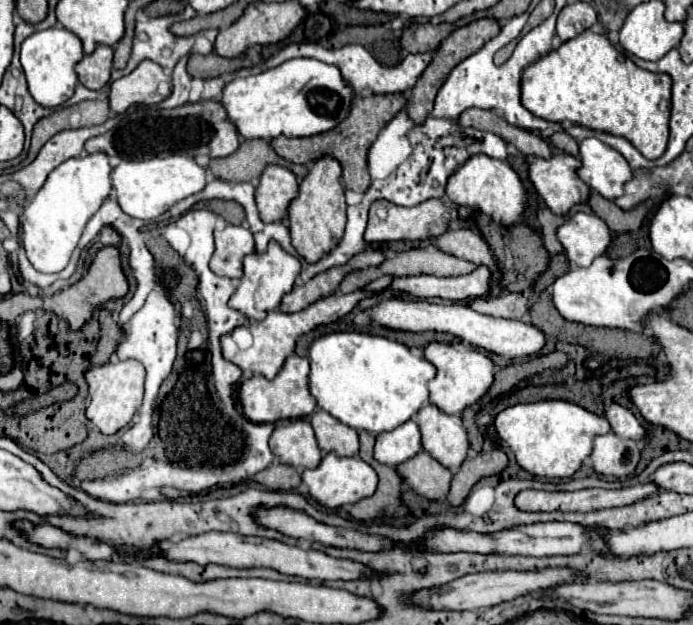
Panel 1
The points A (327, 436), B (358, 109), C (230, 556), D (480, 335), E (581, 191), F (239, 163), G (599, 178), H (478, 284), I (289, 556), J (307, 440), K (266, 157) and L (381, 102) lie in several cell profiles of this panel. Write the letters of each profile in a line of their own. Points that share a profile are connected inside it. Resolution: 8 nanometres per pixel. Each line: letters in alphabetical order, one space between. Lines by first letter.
A
B L
C I
D
E
F K
G
H
J

